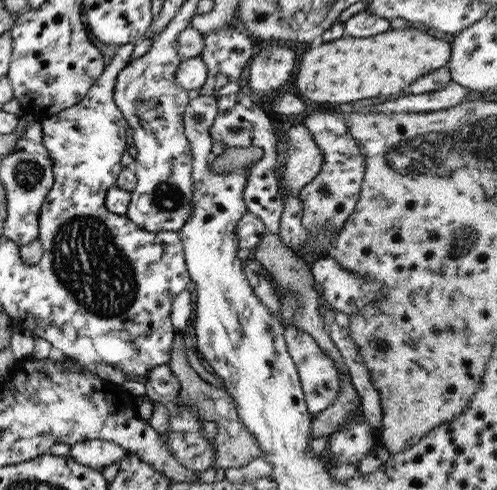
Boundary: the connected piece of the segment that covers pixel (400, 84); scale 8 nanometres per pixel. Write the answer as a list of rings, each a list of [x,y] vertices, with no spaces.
[[[388,29],[369,38],[342,37],[305,50],[297,62],[291,83],[312,105],[313,102],[345,104],[369,98],[387,98],[402,94],[413,80],[423,74],[445,67],[450,54],[450,44],[428,36],[424,29]]]

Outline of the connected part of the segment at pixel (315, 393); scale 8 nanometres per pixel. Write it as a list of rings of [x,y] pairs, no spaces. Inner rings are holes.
[[[293,324],[284,325],[283,340],[289,358],[294,362],[298,374],[302,395],[304,396],[307,410],[315,415],[321,410],[325,410],[337,396],[339,390],[339,372],[335,370],[333,359],[329,358],[317,346],[307,332],[295,328]]]

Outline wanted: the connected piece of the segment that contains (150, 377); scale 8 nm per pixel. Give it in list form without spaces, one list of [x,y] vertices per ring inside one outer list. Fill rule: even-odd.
[[[155,366],[145,375],[144,396],[150,400],[168,405],[177,398],[180,391],[179,380],[169,366]]]

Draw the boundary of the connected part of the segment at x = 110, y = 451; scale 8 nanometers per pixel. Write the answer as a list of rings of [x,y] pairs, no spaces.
[[[86,440],[73,443],[68,455],[77,463],[102,472],[108,464],[118,463],[127,451],[119,444],[106,440]]]

